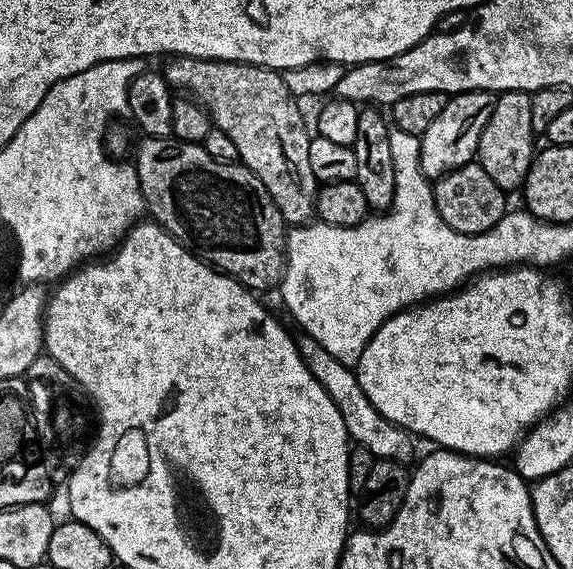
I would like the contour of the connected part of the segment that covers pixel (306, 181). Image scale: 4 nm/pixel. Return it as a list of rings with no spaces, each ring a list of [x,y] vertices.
[[[174,56],[162,68],[164,79],[173,89],[187,94],[203,106],[213,125],[234,142],[239,163],[266,186],[274,206],[282,214],[285,225],[299,226],[309,223],[316,211],[316,194],[318,181],[313,170],[310,170],[310,128],[304,125],[304,116],[300,113],[297,97],[287,89],[281,73],[275,68],[254,66],[242,62],[226,62],[225,60],[203,60],[193,56]]]

